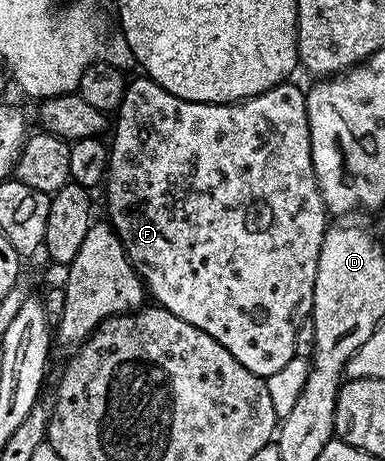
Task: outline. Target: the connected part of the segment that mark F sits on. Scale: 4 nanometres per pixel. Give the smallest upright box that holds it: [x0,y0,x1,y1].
[104,78,328,377]

